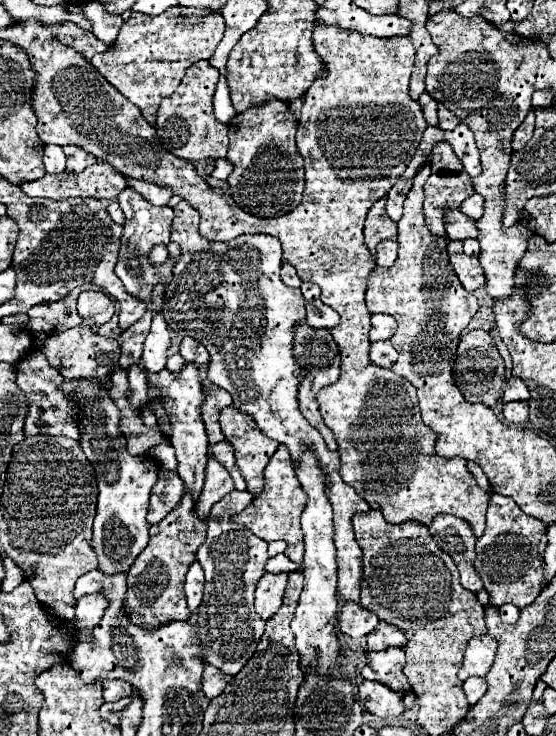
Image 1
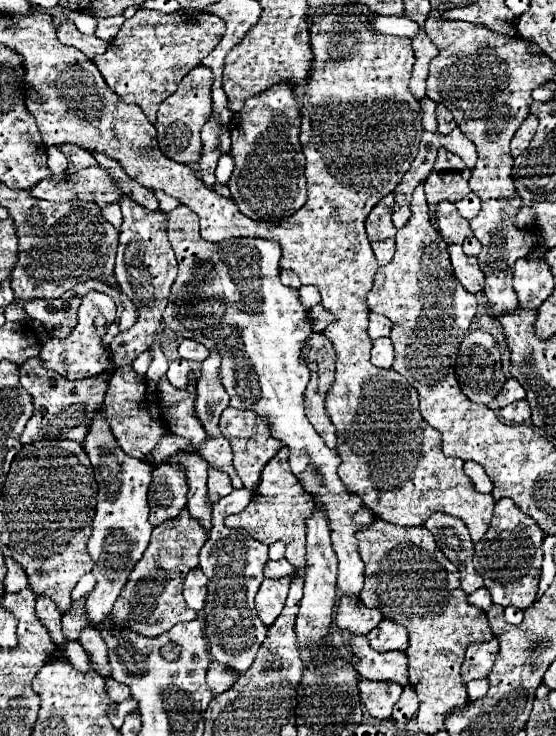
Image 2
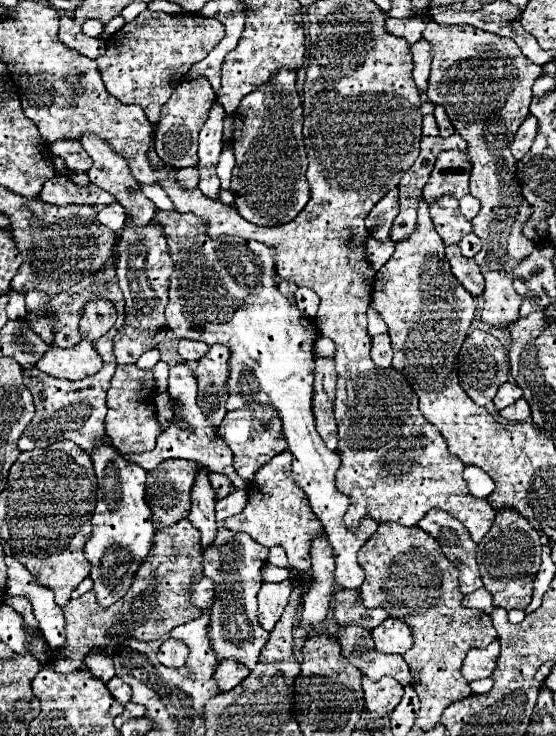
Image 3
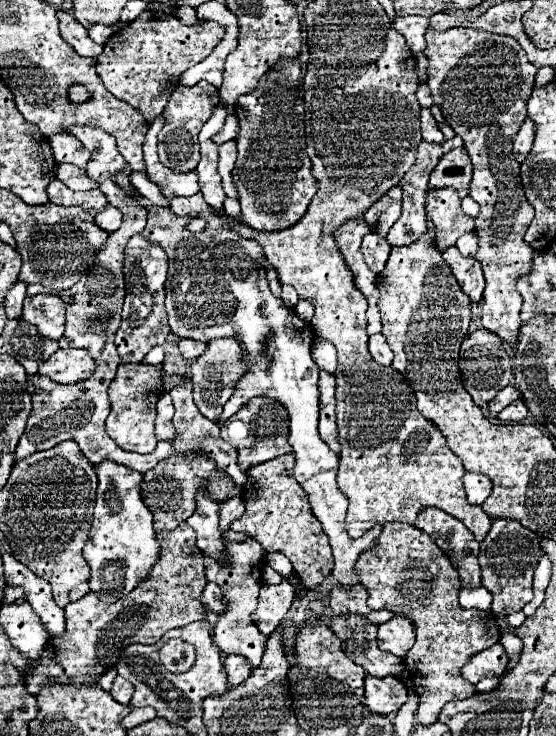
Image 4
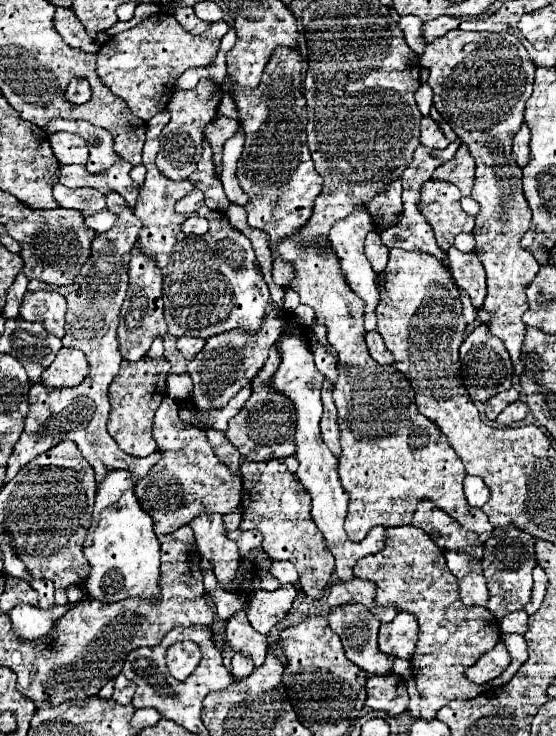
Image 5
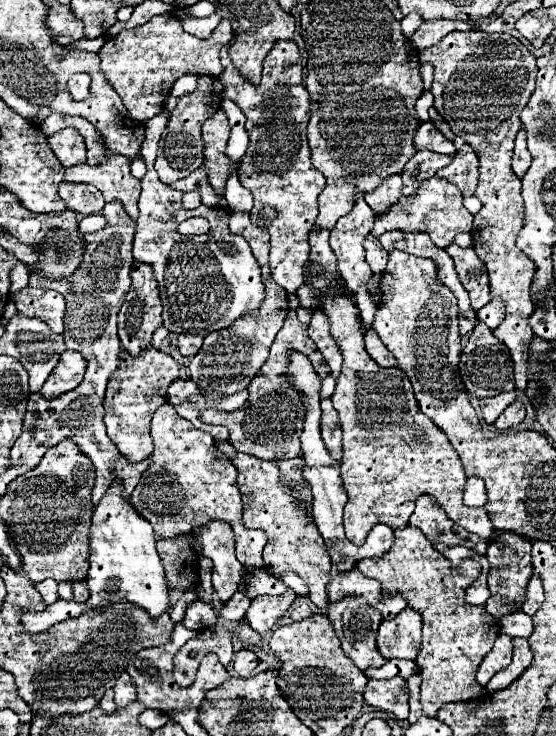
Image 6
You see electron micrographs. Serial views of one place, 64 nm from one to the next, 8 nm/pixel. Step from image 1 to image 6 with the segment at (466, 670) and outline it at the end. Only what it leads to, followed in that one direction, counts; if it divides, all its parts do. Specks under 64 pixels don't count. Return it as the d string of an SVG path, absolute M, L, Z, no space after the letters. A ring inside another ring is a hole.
M500 634L494 642L494 648L488 652L486 656L486 684L488 680L504 670L510 662L512 662L512 648L514 648L514 642L512 642L512 636L508 634Z

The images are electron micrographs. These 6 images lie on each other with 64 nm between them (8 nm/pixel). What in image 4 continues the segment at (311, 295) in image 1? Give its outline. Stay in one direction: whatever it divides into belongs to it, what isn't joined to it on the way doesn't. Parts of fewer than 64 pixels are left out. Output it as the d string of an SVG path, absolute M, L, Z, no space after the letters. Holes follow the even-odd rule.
M300 300L298 302L298 306L294 308L294 312L302 318L302 320L312 320L312 314L314 314L314 306L312 306L312 302L308 302L308 300Z

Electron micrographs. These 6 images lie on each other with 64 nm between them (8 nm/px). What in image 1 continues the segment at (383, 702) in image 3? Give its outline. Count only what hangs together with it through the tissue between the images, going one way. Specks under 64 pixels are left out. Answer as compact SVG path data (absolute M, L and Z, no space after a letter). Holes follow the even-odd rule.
M364 680L358 686L358 698L364 704L364 708L378 718L400 716L404 712L402 692L396 692L380 682L366 682Z

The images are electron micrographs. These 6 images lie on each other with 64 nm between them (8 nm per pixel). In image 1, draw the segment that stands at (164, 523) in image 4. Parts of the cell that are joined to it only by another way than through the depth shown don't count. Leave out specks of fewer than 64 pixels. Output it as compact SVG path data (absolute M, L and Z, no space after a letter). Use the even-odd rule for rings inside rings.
M160 468L160 476L156 486L152 488L150 496L150 512L148 512L148 522L158 524L176 504L180 504L186 488L184 482L176 472L170 472L166 468Z

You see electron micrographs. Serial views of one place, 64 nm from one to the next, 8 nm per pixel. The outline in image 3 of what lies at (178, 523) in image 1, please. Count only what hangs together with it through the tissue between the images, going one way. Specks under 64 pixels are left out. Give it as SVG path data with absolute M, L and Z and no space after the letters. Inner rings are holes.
M180 520L180 524L158 530L154 536L154 548L134 576L126 596L122 596L116 604L102 608L96 602L96 594L90 590L64 606L68 628L66 644L52 652L52 660L48 664L56 672L86 670L88 666L84 660L92 650L102 650L104 654L112 656L126 638L152 642L170 632L180 622L186 624L200 618L202 610L192 604L192 580L196 580L196 576L202 576L200 532L188 520Z

